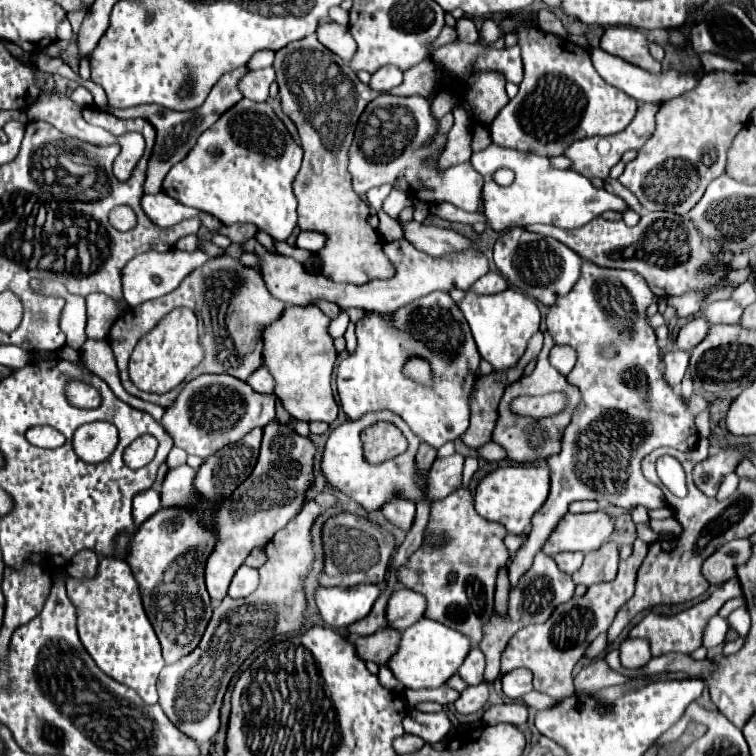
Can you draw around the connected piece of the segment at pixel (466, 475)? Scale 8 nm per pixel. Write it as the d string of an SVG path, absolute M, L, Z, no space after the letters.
M467 457L464 463L464 470L463 470L463 486L465 488L469 487L469 483L472 479L473 474L478 470L479 462L477 457Z

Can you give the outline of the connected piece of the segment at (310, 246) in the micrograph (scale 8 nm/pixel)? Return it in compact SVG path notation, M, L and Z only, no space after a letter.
M303 230L299 236L297 236L297 246L299 248L305 248L309 252L317 252L325 246L325 234L323 232L313 232L313 230Z

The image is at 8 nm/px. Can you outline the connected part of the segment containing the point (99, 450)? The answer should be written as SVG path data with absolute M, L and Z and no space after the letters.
M91 422L81 426L73 436L73 450L83 462L103 462L118 443L118 430L109 422Z

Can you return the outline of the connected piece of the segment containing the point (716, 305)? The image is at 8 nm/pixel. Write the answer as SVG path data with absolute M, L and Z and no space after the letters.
M719 300L711 302L703 308L703 318L709 324L737 324L741 318L743 308L733 300Z

